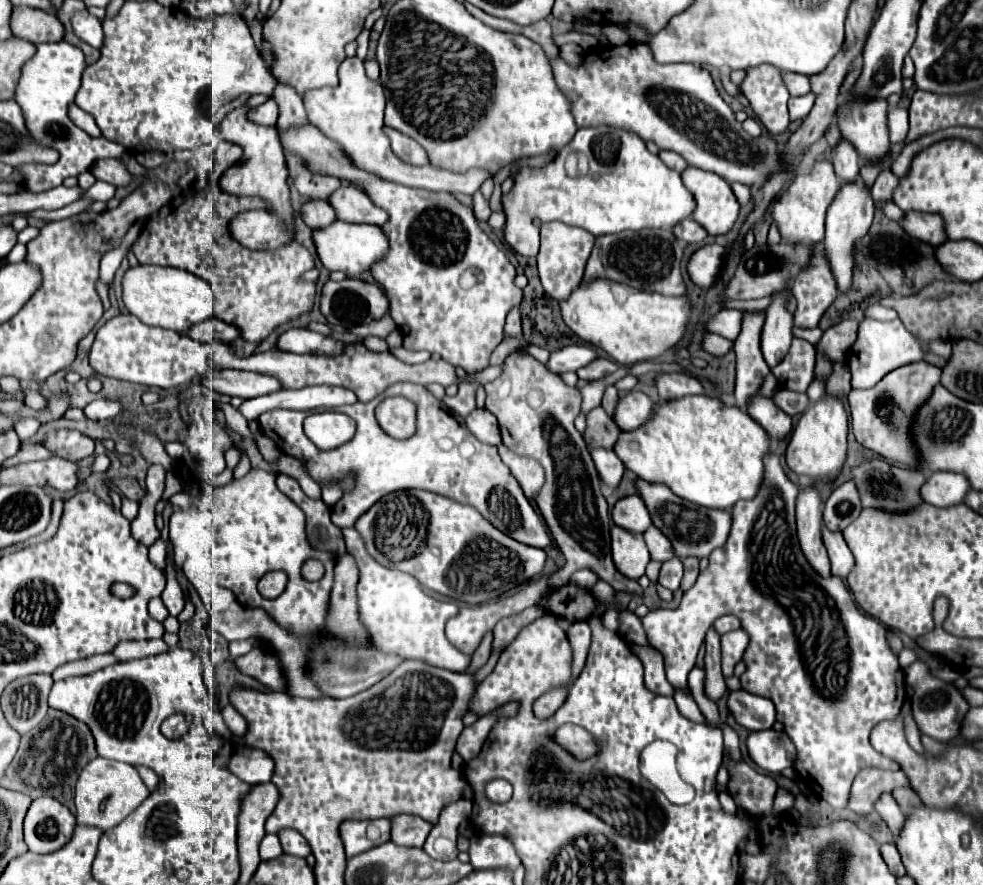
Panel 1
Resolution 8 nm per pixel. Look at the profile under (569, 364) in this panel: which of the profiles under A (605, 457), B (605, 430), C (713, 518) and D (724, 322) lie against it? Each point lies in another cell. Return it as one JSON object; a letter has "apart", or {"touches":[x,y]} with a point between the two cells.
{"A":"apart","B":"apart","C":"apart","D":"apart"}

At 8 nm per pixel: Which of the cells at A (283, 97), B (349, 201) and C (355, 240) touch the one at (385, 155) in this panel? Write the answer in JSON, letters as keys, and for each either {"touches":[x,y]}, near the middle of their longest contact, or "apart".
{"A":{"touches":[304,109]},"B":"apart","C":"apart"}

